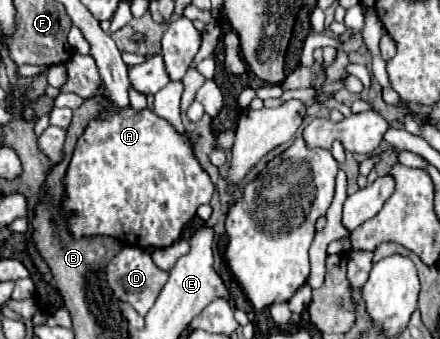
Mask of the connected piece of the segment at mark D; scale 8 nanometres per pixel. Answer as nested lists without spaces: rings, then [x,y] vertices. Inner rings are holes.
[[[126,246],[126,248],[122,248],[122,252],[120,252],[118,256],[114,256],[114,260],[106,266],[106,280],[108,280],[110,288],[114,290],[114,294],[116,294],[120,300],[126,300],[128,304],[132,304],[134,310],[136,310],[140,316],[144,316],[144,314],[152,308],[154,300],[158,298],[158,292],[164,288],[164,284],[166,284],[166,280],[168,280],[168,272],[160,270],[160,268],[154,264],[154,260],[152,260],[152,256],[150,256],[148,250],[140,250],[140,248],[136,248],[136,246]]]

